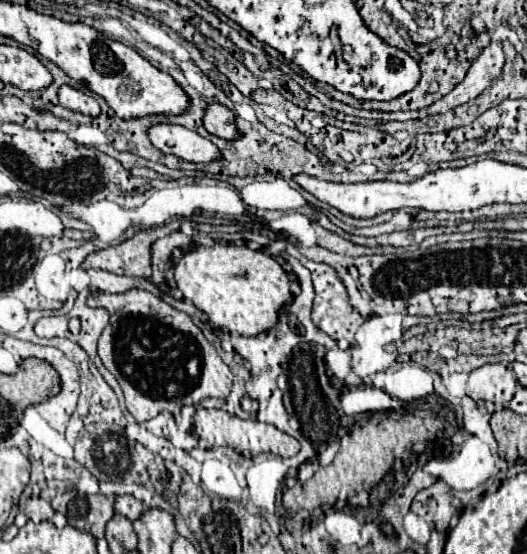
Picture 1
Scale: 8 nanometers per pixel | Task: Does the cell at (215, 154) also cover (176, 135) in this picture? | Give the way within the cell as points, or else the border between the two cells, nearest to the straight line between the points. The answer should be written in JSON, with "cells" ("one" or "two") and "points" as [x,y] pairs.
{"cells":"one","points":[[196,147]]}

